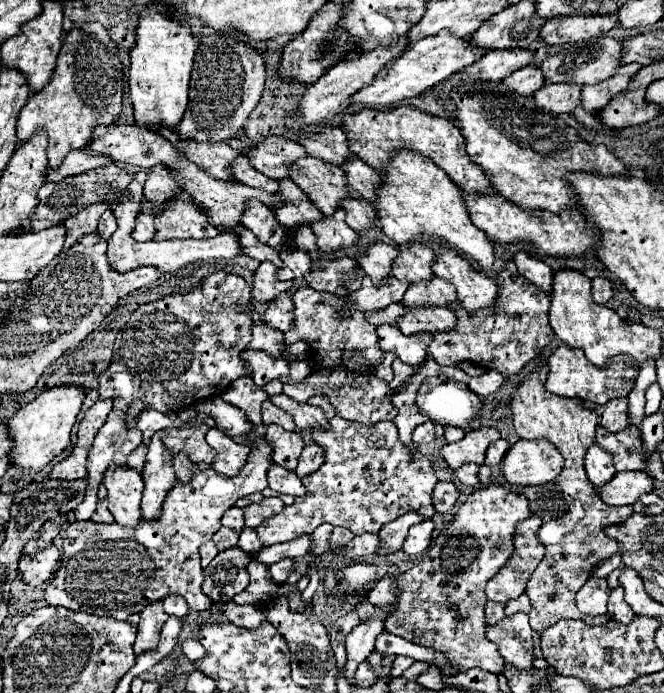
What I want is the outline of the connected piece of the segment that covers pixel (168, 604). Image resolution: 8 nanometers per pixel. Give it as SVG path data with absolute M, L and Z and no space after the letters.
M170 594L170 596L166 596L162 602L164 602L164 612L170 614L170 616L184 618L184 616L188 614L186 600L182 600L182 596L178 596L178 594Z

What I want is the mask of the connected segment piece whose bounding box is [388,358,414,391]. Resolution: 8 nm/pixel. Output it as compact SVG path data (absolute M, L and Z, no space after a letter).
M396 358L392 364L392 368L394 371L394 379L392 382L389 382L389 387L394 391L399 388L404 380L411 376L414 372L414 367L408 364L403 363L399 358Z

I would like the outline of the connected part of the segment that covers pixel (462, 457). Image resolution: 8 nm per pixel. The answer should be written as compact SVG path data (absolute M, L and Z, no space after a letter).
M478 428L466 432L466 436L454 444L446 444L442 448L442 456L446 458L448 466L456 470L466 462L482 464L486 458L486 448L492 440L498 440L500 432L496 428Z

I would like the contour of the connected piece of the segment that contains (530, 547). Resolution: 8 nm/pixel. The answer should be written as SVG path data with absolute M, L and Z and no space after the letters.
M534 514L518 522L518 530L514 532L514 552L510 554L510 560L506 560L506 564L500 568L498 576L488 582L488 600L506 604L508 600L524 594L526 582L544 558L544 546L538 540L540 526L542 518Z

